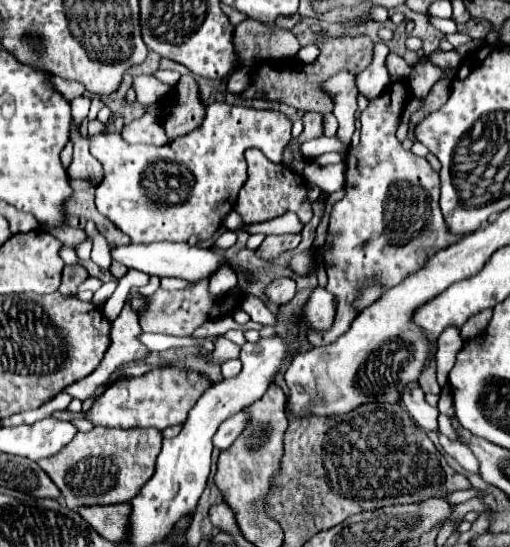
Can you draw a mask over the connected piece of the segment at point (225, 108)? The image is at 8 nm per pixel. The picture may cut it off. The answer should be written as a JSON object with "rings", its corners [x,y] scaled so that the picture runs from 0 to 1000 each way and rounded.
{"rings":[[[424,186],[408,194],[396,230],[325,267],[247,263],[235,245],[220,241],[173,247],[176,278],[204,307],[204,325],[188,344],[188,380],[247,424],[263,446],[298,446],[318,439],[365,442],[373,431],[408,439],[431,417],[435,399],[459,380],[455,351],[467,351],[482,333],[478,278],[486,271],[510,271],[533,298],[553,298],[553,278],[573,252],[569,238],[573,223],[549,201],[502,201]]]}

